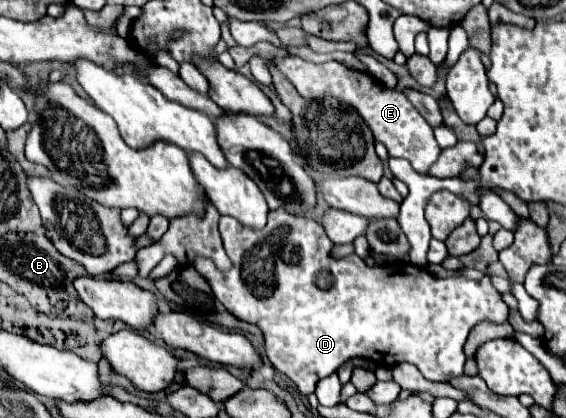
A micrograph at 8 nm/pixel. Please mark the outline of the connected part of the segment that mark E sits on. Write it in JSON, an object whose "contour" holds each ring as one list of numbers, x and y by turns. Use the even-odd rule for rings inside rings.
{"contour":[[254,55,250,59,250,69,252,69,254,79,262,85,272,83,268,65,274,65,278,71,282,71,284,77,288,81,292,81,292,85,298,89,298,93,308,101,334,97,334,99,340,99,340,103,348,103,364,119,364,123,368,123,374,139,386,145,390,157,408,159,410,165,420,175,428,175,428,169,440,157,442,149,438,147,438,143,434,139,434,129,422,119,422,115,412,107,412,103,404,97,404,93,384,87,384,83,374,79,368,71,348,69,346,65,342,65,338,61,328,61,328,63,318,65,318,63,304,61,296,55,288,55,282,59,268,59,268,57]]}

